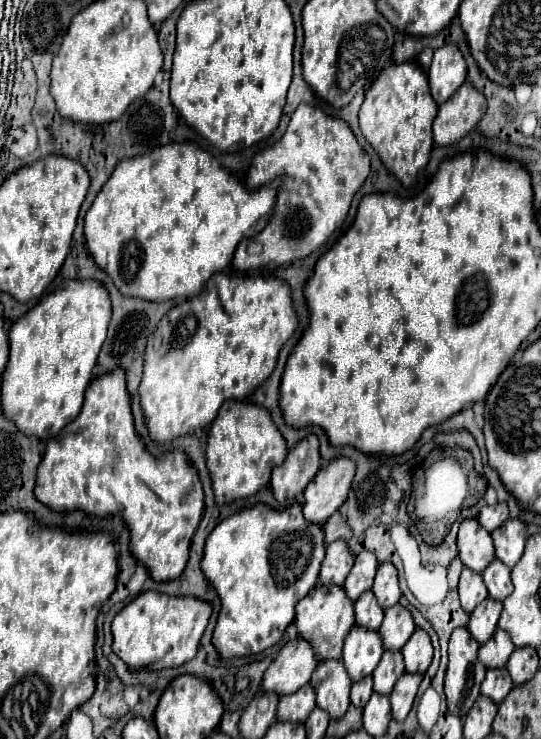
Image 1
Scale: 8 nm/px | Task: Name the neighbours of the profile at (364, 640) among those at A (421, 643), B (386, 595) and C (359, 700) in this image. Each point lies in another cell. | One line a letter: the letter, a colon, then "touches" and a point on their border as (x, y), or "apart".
A: apart
B: apart
C: touches (361, 678)

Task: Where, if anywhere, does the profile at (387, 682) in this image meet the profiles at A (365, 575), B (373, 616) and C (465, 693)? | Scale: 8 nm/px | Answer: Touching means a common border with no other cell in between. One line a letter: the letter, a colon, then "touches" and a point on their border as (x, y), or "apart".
A: apart
B: apart
C: apart

